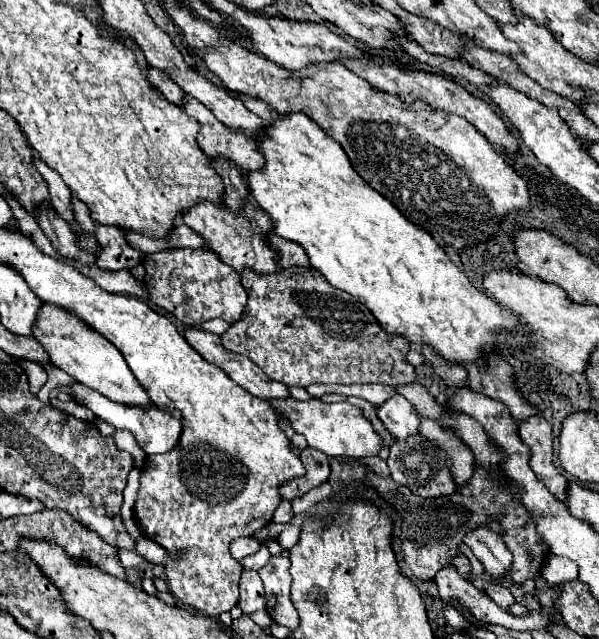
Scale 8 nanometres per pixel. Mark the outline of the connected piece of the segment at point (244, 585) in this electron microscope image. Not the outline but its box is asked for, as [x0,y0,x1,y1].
[238,570,266,614]

